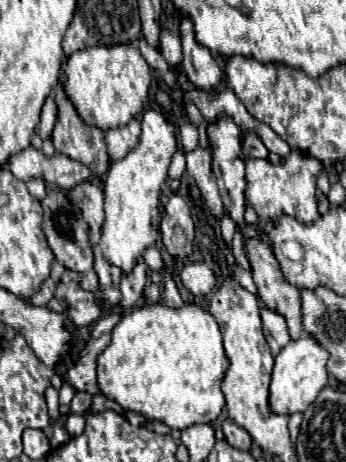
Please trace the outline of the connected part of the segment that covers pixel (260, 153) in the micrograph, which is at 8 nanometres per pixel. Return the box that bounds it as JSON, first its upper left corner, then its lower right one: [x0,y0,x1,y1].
[244,133,268,157]

